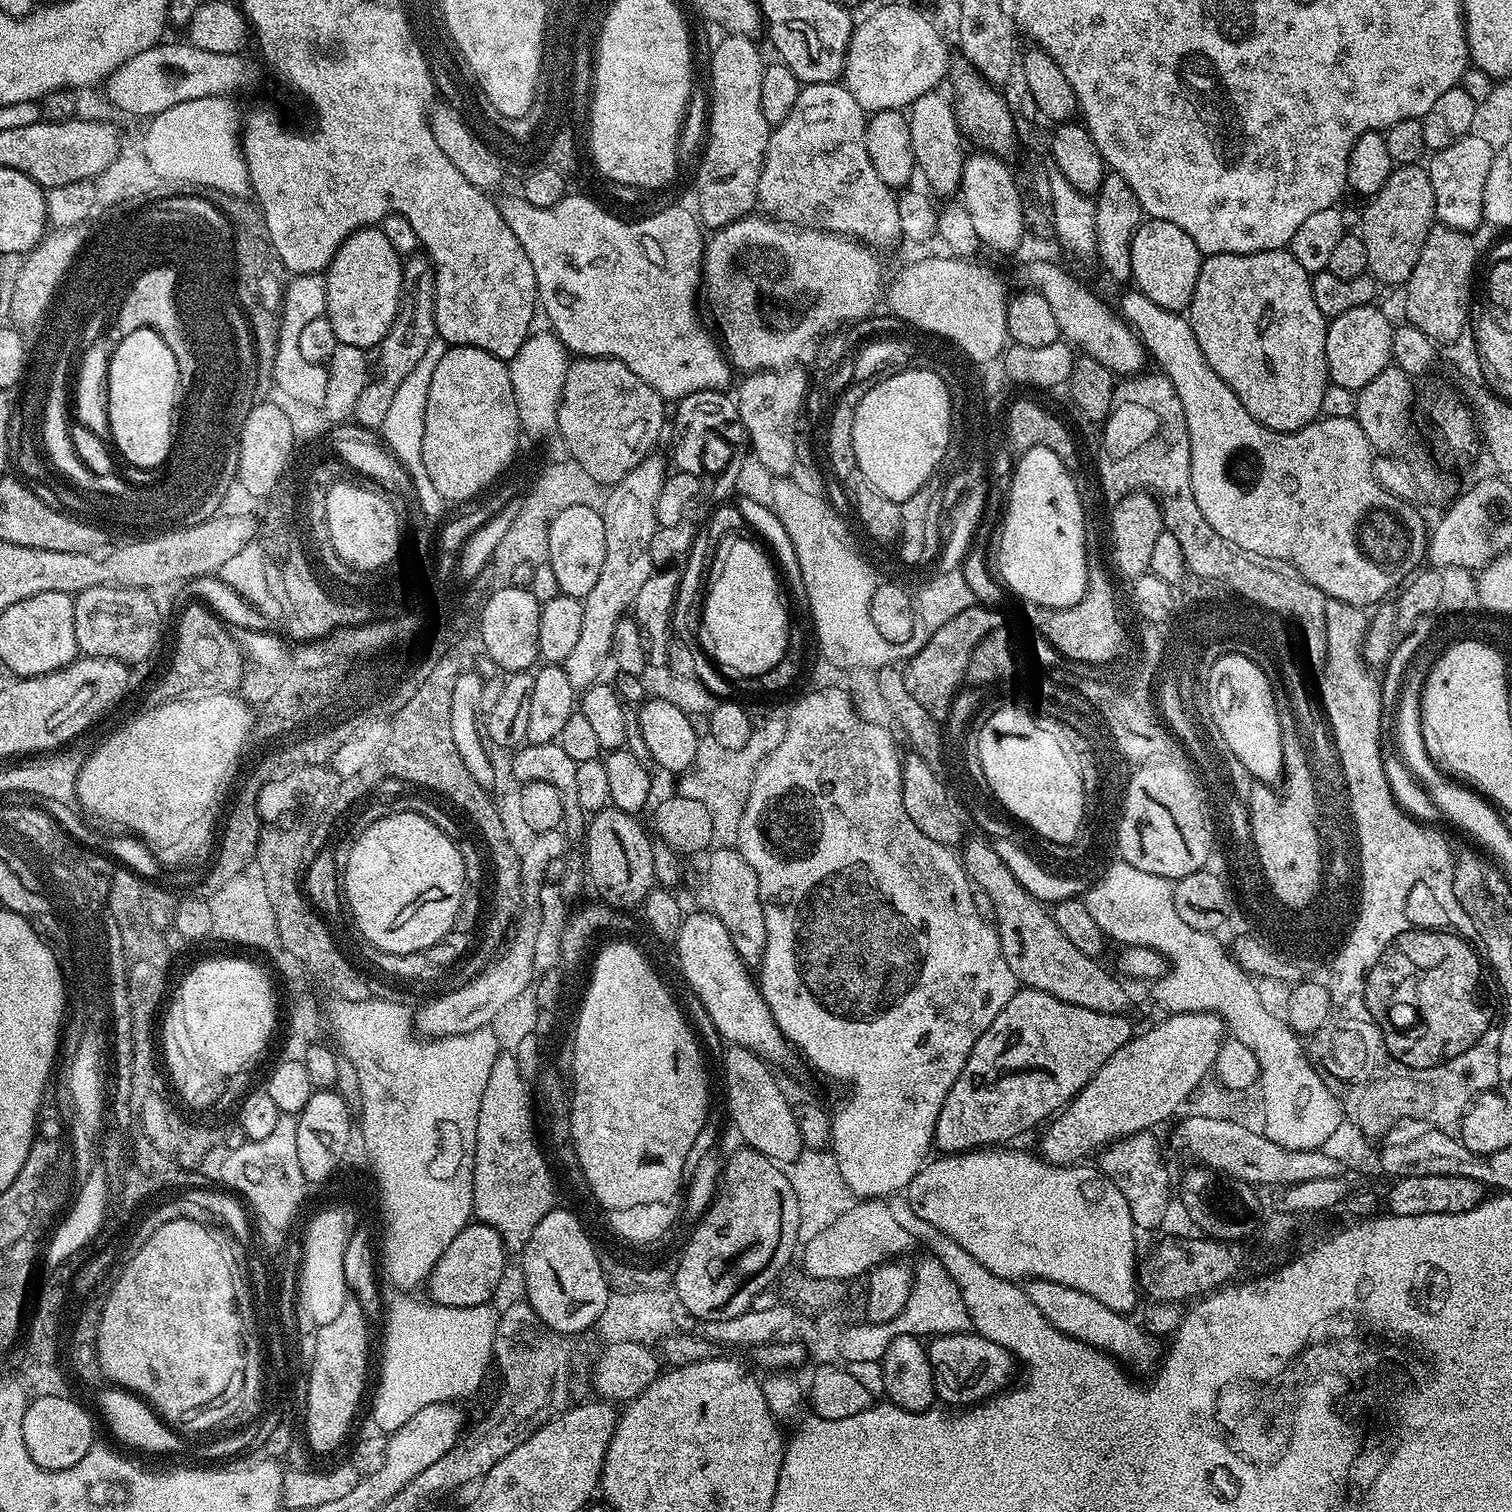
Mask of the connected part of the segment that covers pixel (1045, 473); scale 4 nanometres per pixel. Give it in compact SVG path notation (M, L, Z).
M1035 446L1034 449L1026 451L1020 456L1016 464L1016 469L1012 474L1012 483L1006 489L1008 495L1008 513L1004 516L1004 529L1000 532L1000 553L995 553L994 564L998 569L999 579L1002 581L1005 589L1009 588L1016 596L1021 596L1021 601L1029 604L1041 604L1047 608L1069 608L1074 606L1084 596L1084 591L1088 588L1088 548L1084 545L1084 504L1080 501L1080 492L1076 489L1076 484L1072 481L1073 473L1068 470L1058 455L1044 446Z

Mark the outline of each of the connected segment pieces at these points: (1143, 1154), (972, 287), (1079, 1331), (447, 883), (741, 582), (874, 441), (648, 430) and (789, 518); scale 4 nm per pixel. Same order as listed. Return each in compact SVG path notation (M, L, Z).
M1151 1131L1123 1136L1099 1153L1098 1167L1122 1190L1122 1198L1130 1206L1132 1221L1137 1229L1156 1228L1168 1216L1168 1168L1160 1153L1160 1144Z
M943 254L944 256L932 256L929 260L920 260L917 264L912 264L909 268L904 268L896 276L896 281L891 281L890 287L887 289L888 293L892 295L892 304L896 308L896 317L897 321L902 322L905 320L908 324L913 324L913 329L920 328L931 328L935 329L936 332L947 333L948 336L955 337L956 341L959 341L964 348L968 349L968 352L971 352L971 356L977 358L978 361L986 361L989 357L992 359L1001 359L1002 356L1002 347L1000 348L1000 336L1002 338L1008 336L1008 301L1010 299L1010 291L1004 285L1004 280L995 272L992 268L987 268L984 264L972 264L971 259L968 258L957 258L951 254Z
M1029 1280L1023 1285L1023 1289L1030 1302L1037 1306L1039 1312L1060 1332L1073 1336L1100 1351L1106 1351L1121 1363L1128 1362L1140 1370L1152 1367L1155 1369L1159 1365L1164 1354L1161 1337L1142 1330L1141 1333L1137 1322L1132 1319L1134 1317L1114 1312L1093 1295L1062 1286L1061 1283Z
M422 814L392 816L392 820L380 820L380 824L375 826L376 828L372 828L367 832L365 840L360 840L358 850L353 854L352 861L350 861L349 878L342 888L346 906L353 909L355 914L358 915L360 928L365 928L366 934L363 939L378 950L390 954L410 954L414 951L426 950L428 947L432 947L445 939L455 929L456 915L464 906L464 899L460 897L460 856L457 856L457 849L450 843L450 836L447 836L438 826L434 826L434 822L430 822Z
M726 535L717 545L715 556L710 560L712 581L710 579L707 581L706 591L702 596L702 627L699 629L698 638L700 634L700 640L704 643L703 651L715 663L717 660L722 667L729 668L736 676L759 678L762 674L766 674L766 670L778 666L782 654L789 646L788 612L780 601L782 584L769 553L755 539L747 540L742 535Z
M910 366L905 367L902 372L896 372L893 376L888 376L885 380L876 380L872 389L858 402L858 408L854 414L854 448L858 453L859 462L864 464L864 473L874 482L874 486L880 487L883 492L896 500L910 498L930 477L935 474L936 468L948 453L949 433L951 431L951 421L948 419L948 396L944 396L944 384L936 380L936 376L928 376L928 372L914 372Z
M581 356L573 359L566 370L566 386L562 386L558 410L558 432L567 455L578 461L594 482L611 486L626 478L626 474L655 449L652 447L659 442L660 431L666 428L664 408L665 400L622 362L608 360L605 356Z
M785 483L770 489L770 507L782 526L786 526L786 534L790 534L790 542L794 542L794 554L798 554L798 566L802 566L802 582L808 595L806 608L812 611L812 624L816 627L815 643L827 649L828 656L841 659L842 662L882 662L886 666L900 662L900 645L886 642L886 638L878 634L874 618L870 618L868 611L865 611L872 593L872 576L869 576L868 568L841 544L835 534L831 514L824 504L800 491L796 485Z

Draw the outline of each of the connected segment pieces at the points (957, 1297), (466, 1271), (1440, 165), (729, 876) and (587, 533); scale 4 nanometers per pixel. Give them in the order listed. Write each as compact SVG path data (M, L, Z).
M924 1254L914 1264L910 1298L906 1298L906 1306L896 1317L900 1319L900 1332L903 1336L933 1338L968 1332L970 1328L966 1302L962 1302L960 1288L954 1278L946 1274L946 1266L942 1266L942 1262L931 1254Z
M470 1222L457 1234L454 1242L450 1242L450 1246L446 1246L446 1250L440 1253L438 1262L432 1267L426 1281L426 1289L428 1288L429 1294L432 1295L429 1296L431 1303L455 1308L473 1308L489 1303L493 1299L491 1296L499 1290L500 1283L504 1280L504 1256L506 1257L506 1249L500 1232L488 1224Z
M1471 134L1458 138L1450 146L1432 152L1426 167L1430 186L1434 186L1434 206L1436 219L1459 232L1475 233L1479 224L1485 223L1484 195L1486 194L1486 178L1490 178L1492 150L1488 142Z
M720 848L714 851L708 862L706 872L706 886L710 898L711 911L732 936L735 952L749 966L759 965L763 961L765 952L766 922L764 918L764 904L761 902L760 887L757 874L737 849Z
M566 506L546 524L546 563L554 570L558 586L565 596L583 601L594 590L602 564L606 562L606 526L601 509L590 506Z

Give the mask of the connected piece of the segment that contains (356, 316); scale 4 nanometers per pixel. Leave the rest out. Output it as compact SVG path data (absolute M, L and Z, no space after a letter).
M379 227L359 228L350 233L328 264L324 276L326 317L337 341L365 350L375 349L386 338L399 310L404 286L402 256L390 246Z

